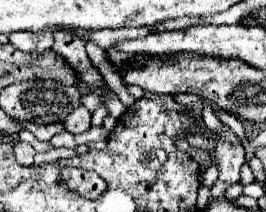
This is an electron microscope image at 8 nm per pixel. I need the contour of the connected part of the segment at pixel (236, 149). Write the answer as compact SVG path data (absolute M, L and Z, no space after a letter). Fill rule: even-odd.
M201 132L189 134L185 138L191 146L207 150L211 154L211 160L219 168L219 178L211 188L211 196L223 196L225 190L239 182L239 170L245 162L245 150L241 144L231 144L221 138L207 138Z

